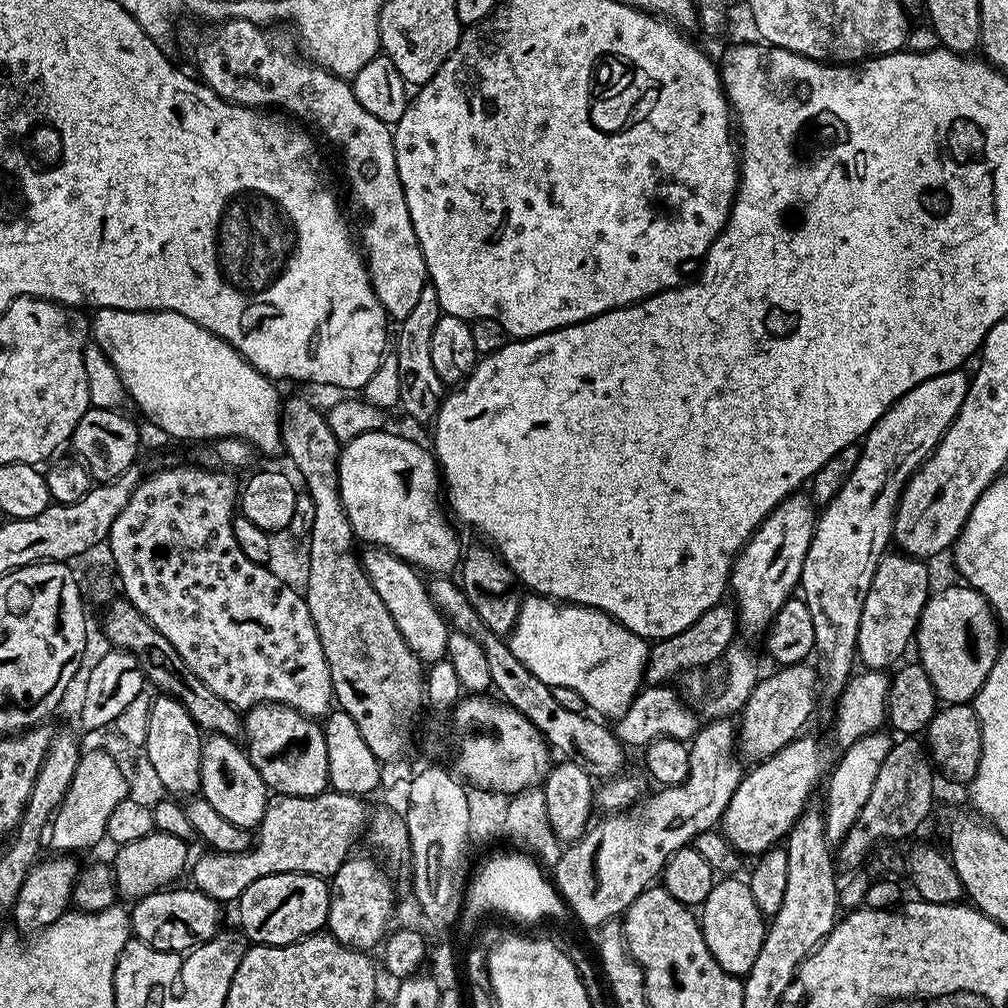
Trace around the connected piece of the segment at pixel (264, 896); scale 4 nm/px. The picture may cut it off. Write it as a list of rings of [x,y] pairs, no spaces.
[[[305,872],[270,874],[250,882],[240,895],[239,931],[252,944],[286,946],[321,931],[328,923],[330,910],[329,881],[323,876],[311,876]]]

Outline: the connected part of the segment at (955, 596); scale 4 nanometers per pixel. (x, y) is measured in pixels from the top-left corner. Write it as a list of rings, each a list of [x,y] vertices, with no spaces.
[[[959,587],[944,588],[941,592],[933,591],[929,595],[914,637],[914,652],[916,648],[917,654],[920,655],[917,656],[918,662],[924,667],[934,686],[937,701],[945,705],[967,704],[975,701],[978,690],[982,690],[994,662],[1000,657],[1002,647],[1002,641],[1000,641],[1002,628],[997,621],[996,613],[988,604],[988,599],[974,588]]]

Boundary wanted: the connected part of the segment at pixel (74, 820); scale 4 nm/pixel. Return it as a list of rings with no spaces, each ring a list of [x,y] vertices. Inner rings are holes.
[[[85,751],[80,757],[73,780],[64,794],[64,800],[52,816],[46,832],[47,843],[52,843],[57,853],[77,854],[92,848],[108,835],[108,819],[114,814],[118,802],[129,799],[128,780],[120,764],[108,752]]]

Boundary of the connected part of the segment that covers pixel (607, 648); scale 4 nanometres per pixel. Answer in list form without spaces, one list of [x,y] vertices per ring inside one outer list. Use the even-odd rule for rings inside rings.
[[[535,594],[525,595],[520,602],[518,622],[512,627],[506,643],[514,657],[518,658],[535,678],[540,678],[552,689],[570,686],[570,690],[582,694],[585,705],[589,709],[593,708],[592,712],[600,718],[621,717],[645,683],[644,669],[648,666],[650,655],[649,641],[634,634],[626,626],[619,624],[613,616],[607,616],[597,608],[565,604]]]

